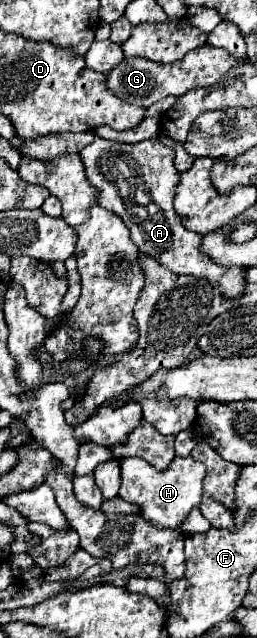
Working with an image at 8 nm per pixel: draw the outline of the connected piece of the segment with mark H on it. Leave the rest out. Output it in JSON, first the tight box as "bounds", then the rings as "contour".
{"bounds":[119,457,205,531],"contour":[[[137,457],[121,459],[121,489],[119,497],[127,503],[141,507],[141,517],[151,525],[159,525],[171,531],[181,531],[185,517],[191,513],[195,505],[201,503],[203,487],[201,481],[205,477],[205,465],[193,461],[191,457],[175,457],[167,469],[159,471],[157,467],[141,461]]]}

